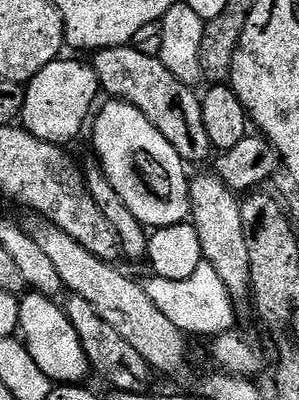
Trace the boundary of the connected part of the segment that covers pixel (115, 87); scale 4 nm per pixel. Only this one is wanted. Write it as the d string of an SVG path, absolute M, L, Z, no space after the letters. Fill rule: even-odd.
M129 44L95 51L91 55L90 65L98 76L101 91L108 94L109 99L129 102L131 106L138 108L138 112L142 112L142 116L146 116L146 120L150 120L150 124L154 124L154 128L158 128L158 132L162 132L162 136L166 136L166 140L174 144L177 159L204 162L208 157L208 161L213 157L214 148L210 144L209 134L206 133L206 123L202 120L201 95L193 87L182 84L182 80L178 80L178 76L174 76L174 72L170 72L170 68L166 68L166 64L162 64L159 57L143 55L136 46Z

